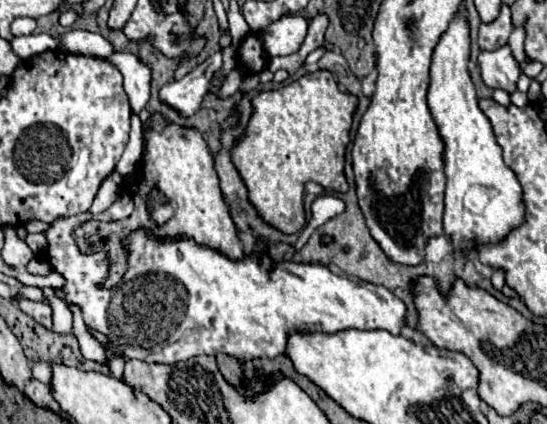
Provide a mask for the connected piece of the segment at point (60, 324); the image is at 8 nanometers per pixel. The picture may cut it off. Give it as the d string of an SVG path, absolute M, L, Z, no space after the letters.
M51 286L43 288L43 294L49 300L49 306L53 308L53 330L59 334L71 332L71 310L69 310L69 306L55 294L55 290Z

